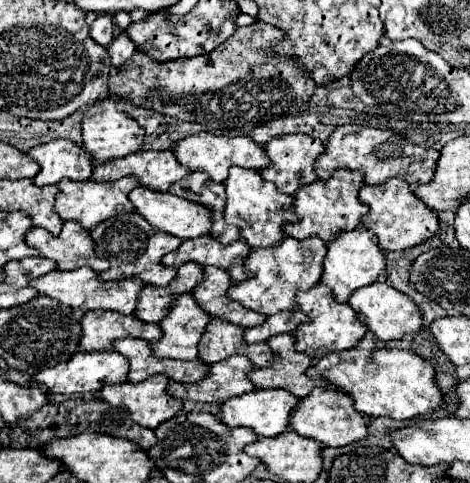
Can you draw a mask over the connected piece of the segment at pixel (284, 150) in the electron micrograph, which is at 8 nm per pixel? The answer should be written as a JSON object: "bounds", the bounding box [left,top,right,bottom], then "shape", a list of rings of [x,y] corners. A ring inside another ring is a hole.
{"bounds":[260,134,324,194],"shape":[[[290,134],[290,136],[276,136],[272,138],[266,146],[264,146],[266,154],[270,160],[274,160],[274,166],[262,170],[260,174],[274,182],[278,190],[282,190],[284,194],[296,194],[302,186],[306,184],[312,184],[318,180],[316,172],[314,172],[314,162],[316,158],[324,152],[324,144],[322,140],[318,138],[312,138],[312,136],[304,136],[304,134]]]}

